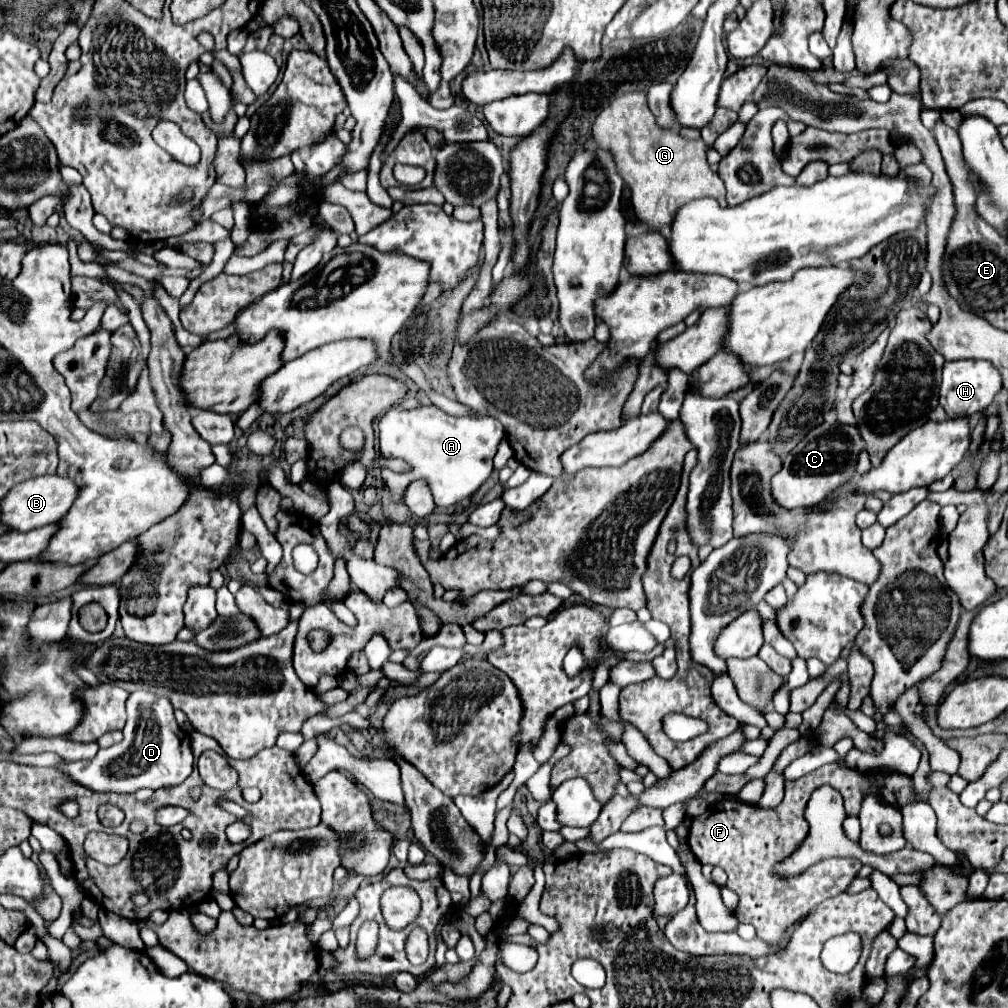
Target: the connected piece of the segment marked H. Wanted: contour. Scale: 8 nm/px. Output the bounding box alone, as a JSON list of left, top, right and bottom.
[940,360,1002,416]

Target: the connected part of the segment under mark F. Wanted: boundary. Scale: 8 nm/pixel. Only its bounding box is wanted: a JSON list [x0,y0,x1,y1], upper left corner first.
[688,764,918,944]

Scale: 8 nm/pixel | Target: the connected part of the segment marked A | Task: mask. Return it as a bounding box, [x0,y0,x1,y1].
[380,406,504,508]

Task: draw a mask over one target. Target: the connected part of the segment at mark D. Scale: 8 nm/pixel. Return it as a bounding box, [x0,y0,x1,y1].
[56,692,192,794]

